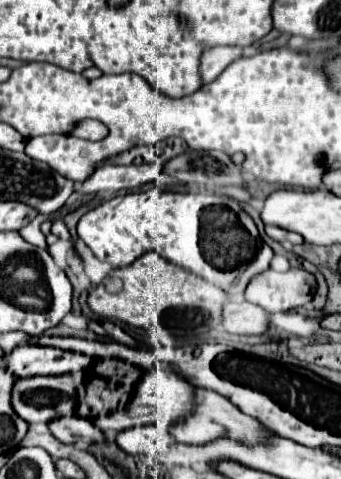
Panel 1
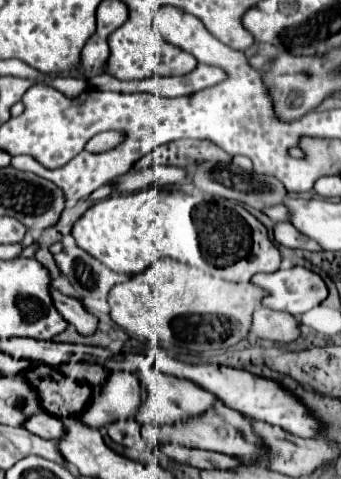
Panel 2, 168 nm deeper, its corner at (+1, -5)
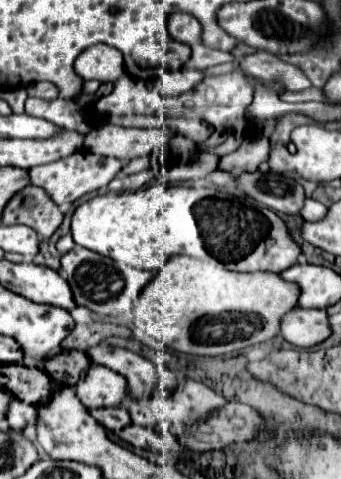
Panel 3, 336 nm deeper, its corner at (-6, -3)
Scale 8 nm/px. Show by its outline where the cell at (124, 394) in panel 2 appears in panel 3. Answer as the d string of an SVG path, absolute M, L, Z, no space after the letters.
M90 365L76 385L76 395L86 409L116 407L122 403L126 393L126 379L100 365Z

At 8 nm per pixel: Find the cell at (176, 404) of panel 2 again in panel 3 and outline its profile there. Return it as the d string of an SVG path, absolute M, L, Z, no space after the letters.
M94 345L86 351L94 365L104 365L126 377L132 397L144 397L156 389L174 389L180 381L178 373L170 369L158 369L152 361L120 347Z

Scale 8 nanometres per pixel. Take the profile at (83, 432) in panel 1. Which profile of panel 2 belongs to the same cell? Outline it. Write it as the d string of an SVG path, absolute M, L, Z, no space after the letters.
M45 411L33 415L33 417L25 423L25 427L27 427L31 433L35 433L35 435L39 435L39 437L43 437L43 439L51 439L51 441L59 441L61 435L65 435L65 425L63 425L63 421L57 419L55 415L45 413Z

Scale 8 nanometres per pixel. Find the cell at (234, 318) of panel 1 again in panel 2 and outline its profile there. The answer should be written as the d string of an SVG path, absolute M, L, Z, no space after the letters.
M259 307L253 313L249 335L255 335L259 339L269 339L275 343L291 343L299 337L299 323L289 313Z

